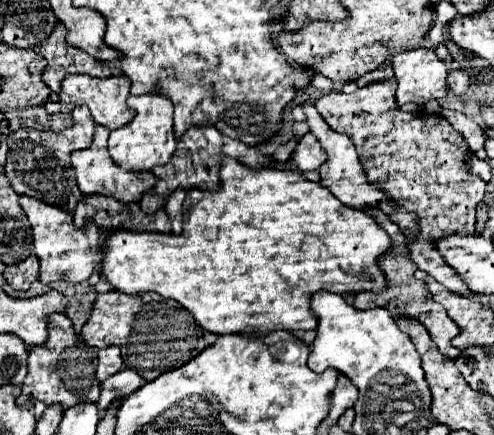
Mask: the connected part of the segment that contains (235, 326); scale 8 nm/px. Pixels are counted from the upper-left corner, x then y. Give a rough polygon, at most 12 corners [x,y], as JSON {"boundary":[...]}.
{"boundary":[[224,160],[184,232],[102,274],[214,334],[316,330],[384,292],[390,236],[294,170]]}

